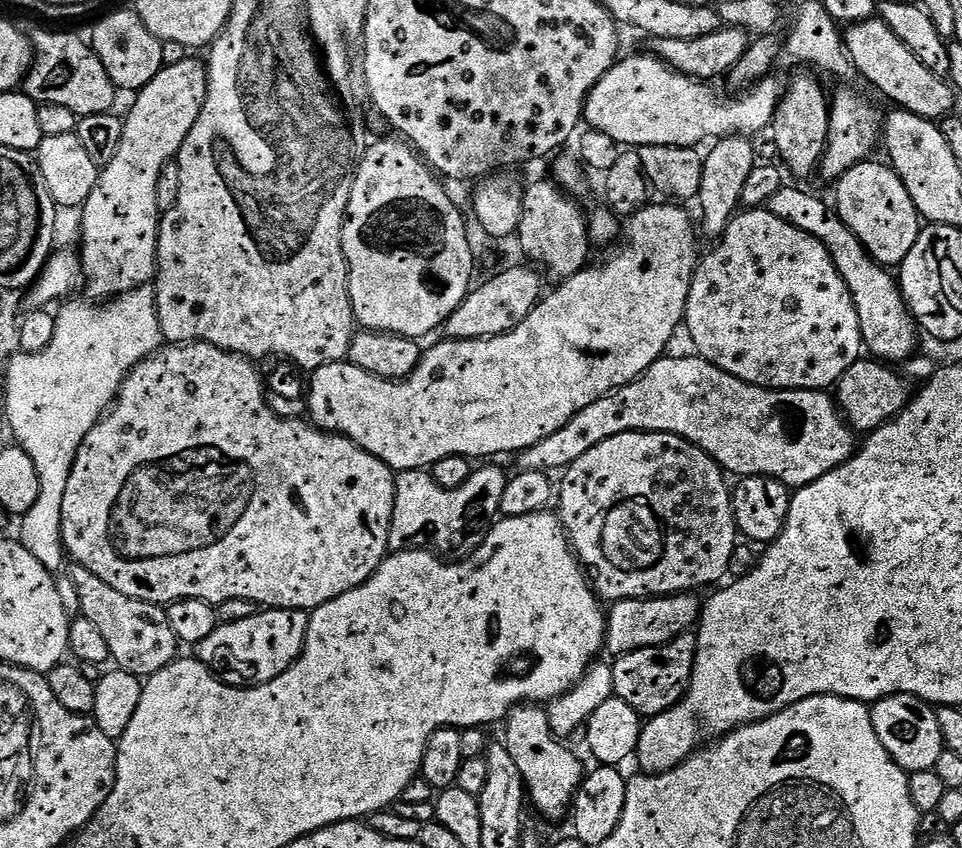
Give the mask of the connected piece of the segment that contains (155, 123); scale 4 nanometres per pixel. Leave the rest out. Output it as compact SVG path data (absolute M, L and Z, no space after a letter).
M185 58L177 64L167 65L153 80L135 93L132 109L123 117L122 142L118 142L118 154L100 168L100 181L86 198L79 213L84 237L80 240L78 255L84 265L86 292L96 302L107 302L135 288L149 283L156 274L156 243L160 232L162 209L158 202L158 178L160 172L180 155L180 147L190 134L198 114L206 102L208 93L208 70L203 59Z

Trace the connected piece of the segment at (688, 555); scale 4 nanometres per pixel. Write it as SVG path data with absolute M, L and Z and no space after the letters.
M623 432L614 438L606 438L606 442L598 442L582 458L578 458L573 464L569 464L563 473L564 481L558 484L558 498L560 494L560 508L558 515L564 531L568 534L568 542L572 545L572 551L584 569L593 592L604 602L617 600L638 600L650 596L675 596L677 594L692 594L696 588L704 588L707 584L719 585L728 567L732 564L732 555L736 552L736 540L738 541L738 529L734 510L732 509L732 488L728 484L729 477L723 468L716 463L712 456L706 455L701 448L694 446L689 440L681 436L666 434L665 432Z

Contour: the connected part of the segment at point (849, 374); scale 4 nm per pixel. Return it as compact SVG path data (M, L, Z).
M861 358L856 360L854 366L850 366L850 370L846 370L842 374L840 381L835 384L834 399L848 427L857 433L867 434L876 428L882 427L888 421L893 420L897 414L903 412L911 402L914 395L914 387L912 388L911 382L902 373L895 372L892 368L895 367L875 358Z

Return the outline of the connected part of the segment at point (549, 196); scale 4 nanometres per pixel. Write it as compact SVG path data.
M551 179L536 180L523 189L521 218L518 229L520 248L541 269L545 268L556 278L567 278L578 274L589 263L590 224L584 221L580 208L571 195Z

